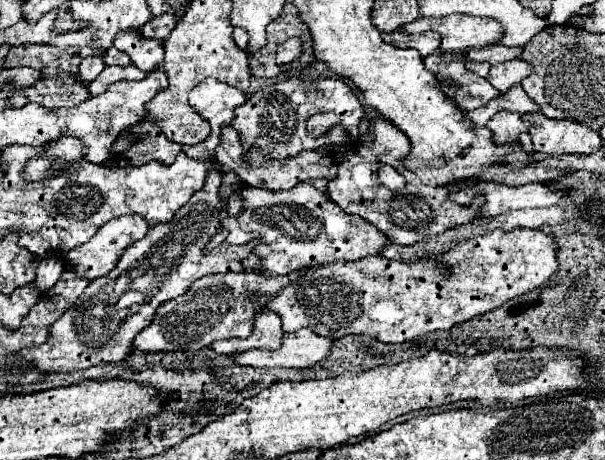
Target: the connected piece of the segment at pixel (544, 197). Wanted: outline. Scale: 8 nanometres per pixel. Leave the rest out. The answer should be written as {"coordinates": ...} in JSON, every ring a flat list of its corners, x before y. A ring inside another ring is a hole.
{"coordinates":[[478,182,474,188,464,188,458,192,450,192,450,200,470,206,474,194,482,194,486,204,482,206,482,216,498,216,508,210,522,210,522,208,546,208,558,204,566,192,550,190,546,184,534,182,524,186,506,186,498,182]]}

